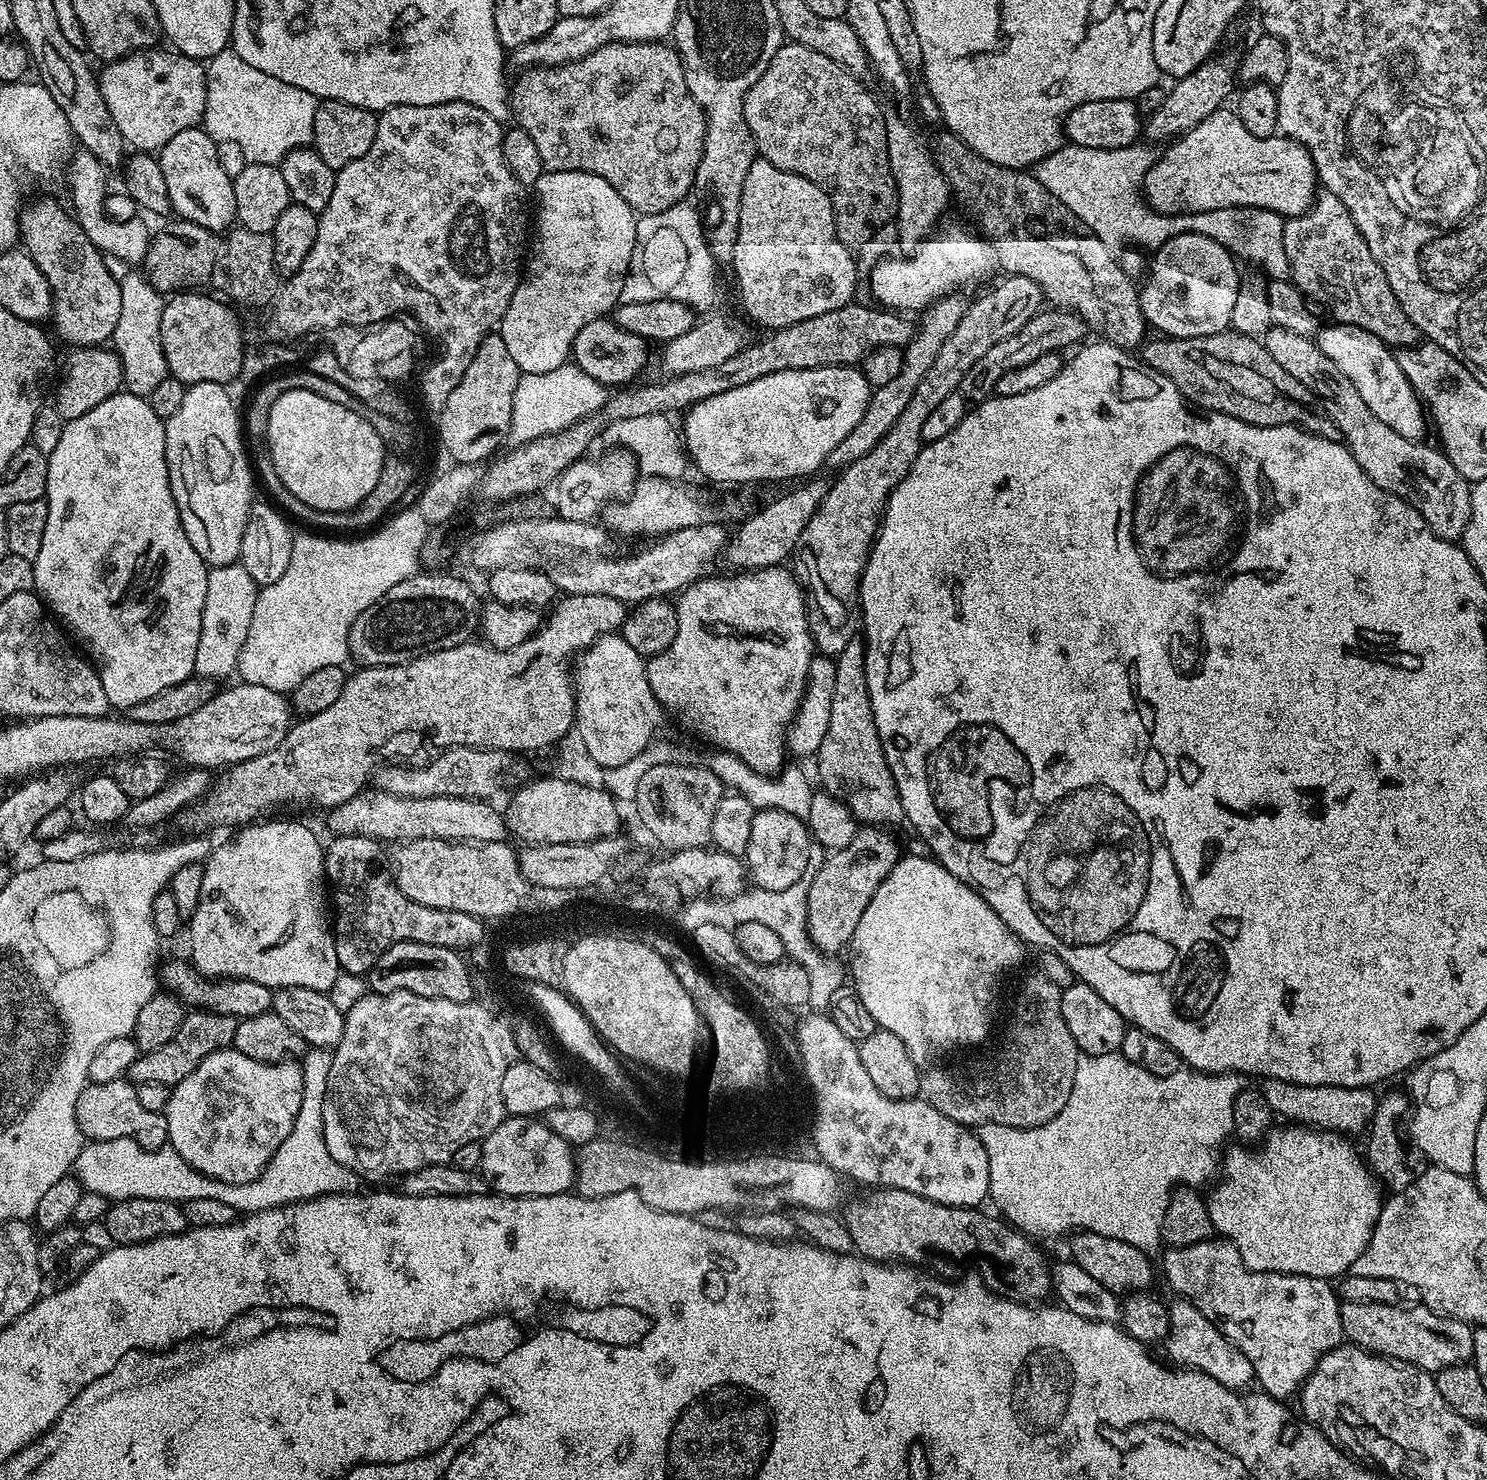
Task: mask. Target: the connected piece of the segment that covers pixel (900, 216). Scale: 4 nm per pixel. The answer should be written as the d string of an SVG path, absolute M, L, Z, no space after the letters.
M888 112L884 118L886 126L886 150L890 158L890 170L894 174L898 206L895 224L899 235L905 240L923 242L933 235L936 223L950 201L950 189L947 180L940 172L940 167L933 158L929 145L924 144L920 132L904 116Z

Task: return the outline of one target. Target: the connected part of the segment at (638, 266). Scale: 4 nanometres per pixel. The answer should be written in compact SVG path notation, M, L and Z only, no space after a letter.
M681 202L673 208L637 219L634 254L620 295L623 303L677 300L704 314L715 302L716 257L708 249L706 232L703 227L700 229L700 216L695 206L688 203Z

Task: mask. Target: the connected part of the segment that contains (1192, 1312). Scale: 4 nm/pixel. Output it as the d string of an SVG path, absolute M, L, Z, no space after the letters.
M1176 1298L1173 1301L1168 1310L1170 1330L1166 1347L1169 1354L1176 1359L1175 1363L1206 1374L1214 1378L1214 1382L1222 1382L1222 1386L1227 1388L1247 1389L1251 1385L1248 1383L1253 1383L1256 1374L1250 1358L1239 1352L1234 1342L1230 1342L1230 1338L1226 1338L1226 1334L1222 1334L1222 1330L1218 1330L1218 1326L1214 1326L1214 1322L1210 1322L1210 1318L1206 1318L1206 1314L1198 1310L1198 1306L1183 1298Z

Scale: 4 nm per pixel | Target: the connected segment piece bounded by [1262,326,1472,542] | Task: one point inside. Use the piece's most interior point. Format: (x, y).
(1423, 477)

